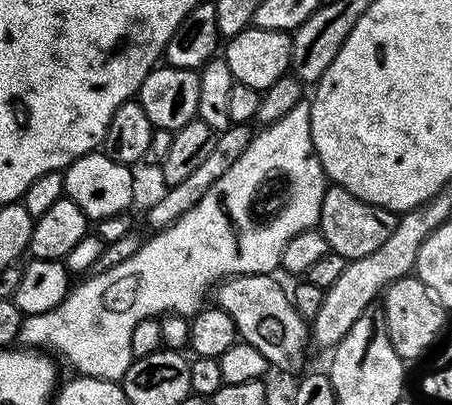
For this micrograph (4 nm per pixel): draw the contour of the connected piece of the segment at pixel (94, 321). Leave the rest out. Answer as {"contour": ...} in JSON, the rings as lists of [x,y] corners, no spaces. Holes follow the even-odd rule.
{"contour":[[[306,100],[299,101],[289,115],[277,119],[275,125],[260,128],[252,136],[244,154],[237,159],[233,167],[221,176],[201,201],[189,211],[185,211],[173,225],[160,229],[148,241],[140,244],[139,250],[129,259],[103,274],[91,273],[86,279],[74,286],[66,299],[53,311],[41,315],[24,316],[19,332],[19,341],[36,351],[50,352],[56,358],[64,357],[75,368],[76,374],[96,377],[102,381],[118,382],[133,360],[129,347],[129,335],[141,319],[154,317],[159,319],[166,314],[179,314],[190,318],[204,308],[203,301],[212,292],[213,287],[229,277],[244,277],[254,273],[274,274],[280,268],[281,251],[293,235],[319,225],[321,207],[329,182],[315,154],[311,138],[311,106]],[[270,173],[284,173],[291,180],[291,198],[276,213],[267,213],[264,217],[255,214],[255,196]]]}

